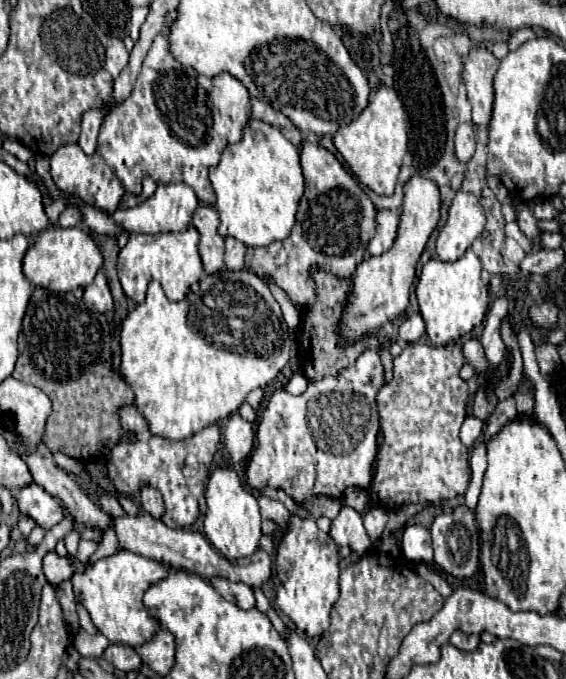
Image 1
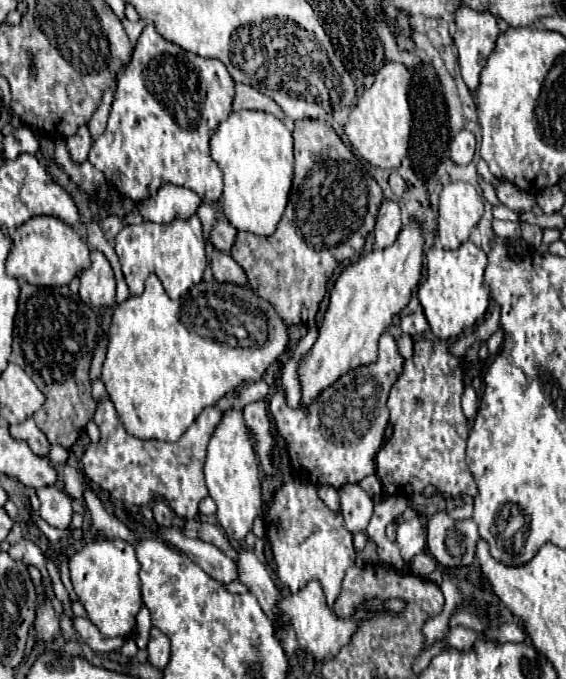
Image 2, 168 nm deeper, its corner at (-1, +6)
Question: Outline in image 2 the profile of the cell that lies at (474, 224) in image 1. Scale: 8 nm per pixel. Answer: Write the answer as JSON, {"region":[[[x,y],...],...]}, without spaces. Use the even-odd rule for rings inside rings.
{"region":[[[449,183],[443,187],[439,197],[439,241],[445,249],[457,249],[461,243],[469,239],[469,233],[473,227],[477,227],[479,219],[483,217],[483,199],[477,193],[477,189],[471,183]]]}

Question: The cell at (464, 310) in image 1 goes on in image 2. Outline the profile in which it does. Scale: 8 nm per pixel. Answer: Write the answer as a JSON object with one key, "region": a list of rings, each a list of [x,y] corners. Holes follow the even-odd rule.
{"region":[[[465,241],[459,249],[447,251],[439,243],[427,251],[427,279],[419,285],[417,297],[425,309],[425,317],[433,335],[439,339],[457,337],[465,327],[475,325],[483,319],[489,305],[489,287],[483,281],[483,271],[487,267],[487,255]]]}

